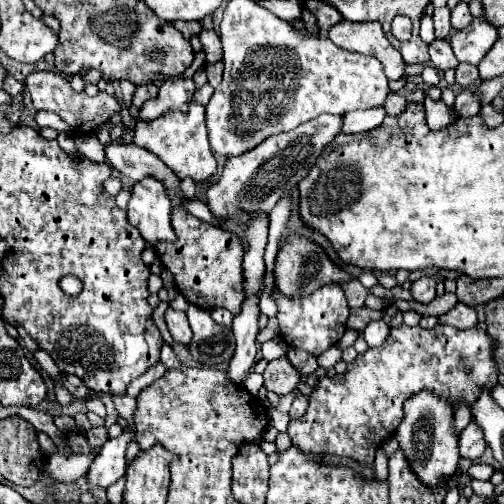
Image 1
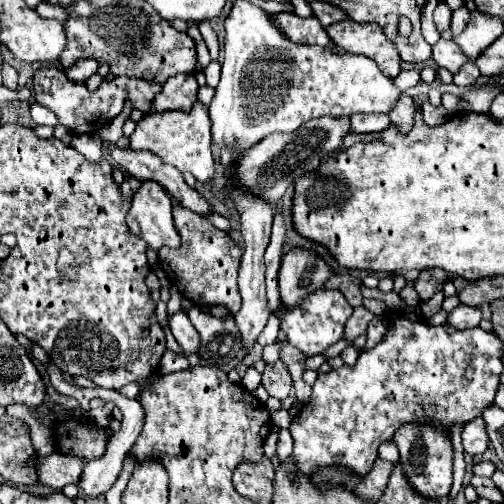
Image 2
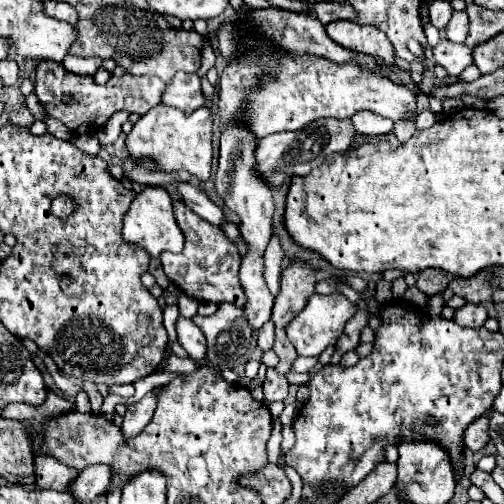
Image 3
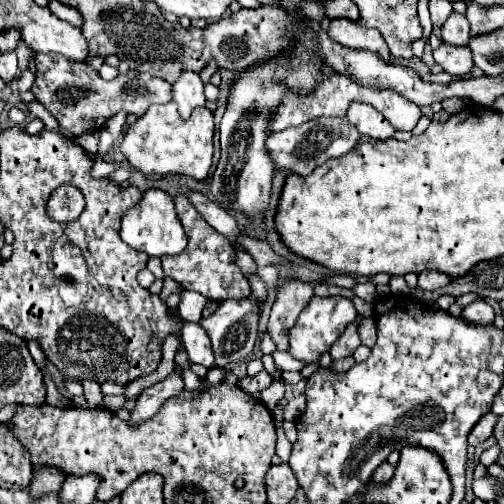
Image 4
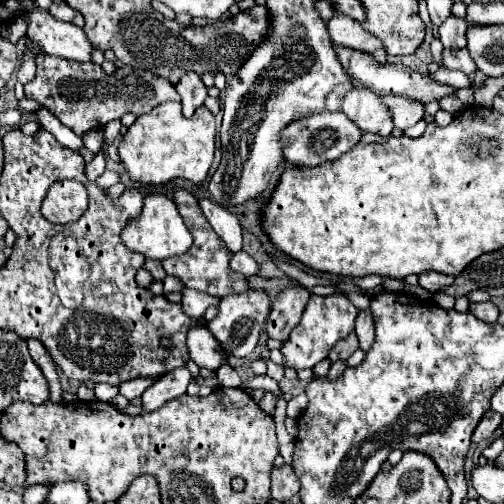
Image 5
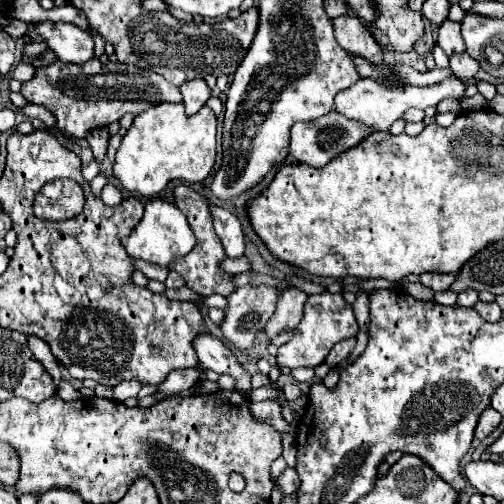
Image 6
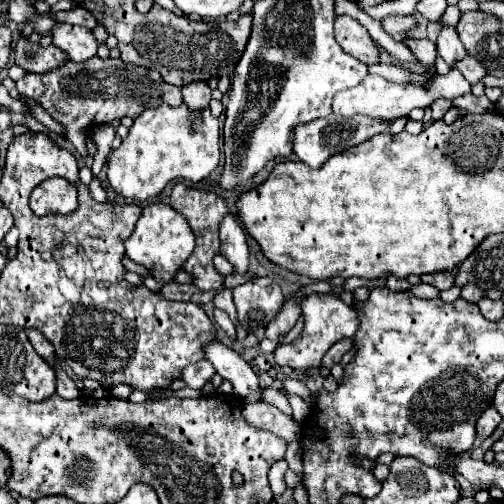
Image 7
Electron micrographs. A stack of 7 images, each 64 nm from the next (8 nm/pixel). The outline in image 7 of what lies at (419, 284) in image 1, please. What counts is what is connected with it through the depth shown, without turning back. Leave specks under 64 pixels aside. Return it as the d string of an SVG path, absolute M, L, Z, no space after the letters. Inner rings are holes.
M444 270L444 272L434 272L434 274L424 274L420 278L422 278L422 282L428 282L428 284L436 286L438 290L448 290L448 288L454 286L456 272L454 270Z

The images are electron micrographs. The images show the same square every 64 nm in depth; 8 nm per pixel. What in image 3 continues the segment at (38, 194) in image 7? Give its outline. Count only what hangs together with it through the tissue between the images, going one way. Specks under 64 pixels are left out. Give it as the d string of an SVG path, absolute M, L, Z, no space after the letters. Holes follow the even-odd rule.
M58 194L58 196L52 200L52 214L54 214L56 218L66 218L66 216L70 216L74 210L76 210L76 202L74 202L72 196L68 196L68 194Z

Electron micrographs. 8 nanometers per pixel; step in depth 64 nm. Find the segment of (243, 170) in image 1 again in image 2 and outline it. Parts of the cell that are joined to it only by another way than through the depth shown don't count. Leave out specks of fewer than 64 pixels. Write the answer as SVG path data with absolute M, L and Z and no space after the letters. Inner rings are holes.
M324 116L318 120L306 122L296 132L272 134L242 154L236 168L236 180L248 192L262 196L270 204L276 204L286 192L286 188L294 182L294 178L316 170L324 156L340 150L346 134L350 134L350 118L344 118L344 116L342 118Z

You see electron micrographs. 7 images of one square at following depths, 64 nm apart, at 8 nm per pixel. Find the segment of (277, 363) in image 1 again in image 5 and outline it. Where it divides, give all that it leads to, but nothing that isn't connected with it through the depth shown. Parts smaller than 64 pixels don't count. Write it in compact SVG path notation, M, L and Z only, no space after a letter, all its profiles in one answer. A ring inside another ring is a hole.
M266 392L266 396L258 402L258 406L260 406L260 410L264 410L268 416L274 416L274 410L276 410L276 400L278 400L278 396L276 396L276 394Z

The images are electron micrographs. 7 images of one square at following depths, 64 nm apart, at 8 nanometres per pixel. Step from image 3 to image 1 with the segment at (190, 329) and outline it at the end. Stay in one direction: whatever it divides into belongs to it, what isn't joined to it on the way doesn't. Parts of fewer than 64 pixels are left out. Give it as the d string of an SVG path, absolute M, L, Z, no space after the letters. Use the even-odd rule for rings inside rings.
M168 308L168 310L166 310L166 324L168 324L168 330L170 330L174 342L184 344L184 346L188 346L188 344L192 342L192 330L190 330L186 312Z

